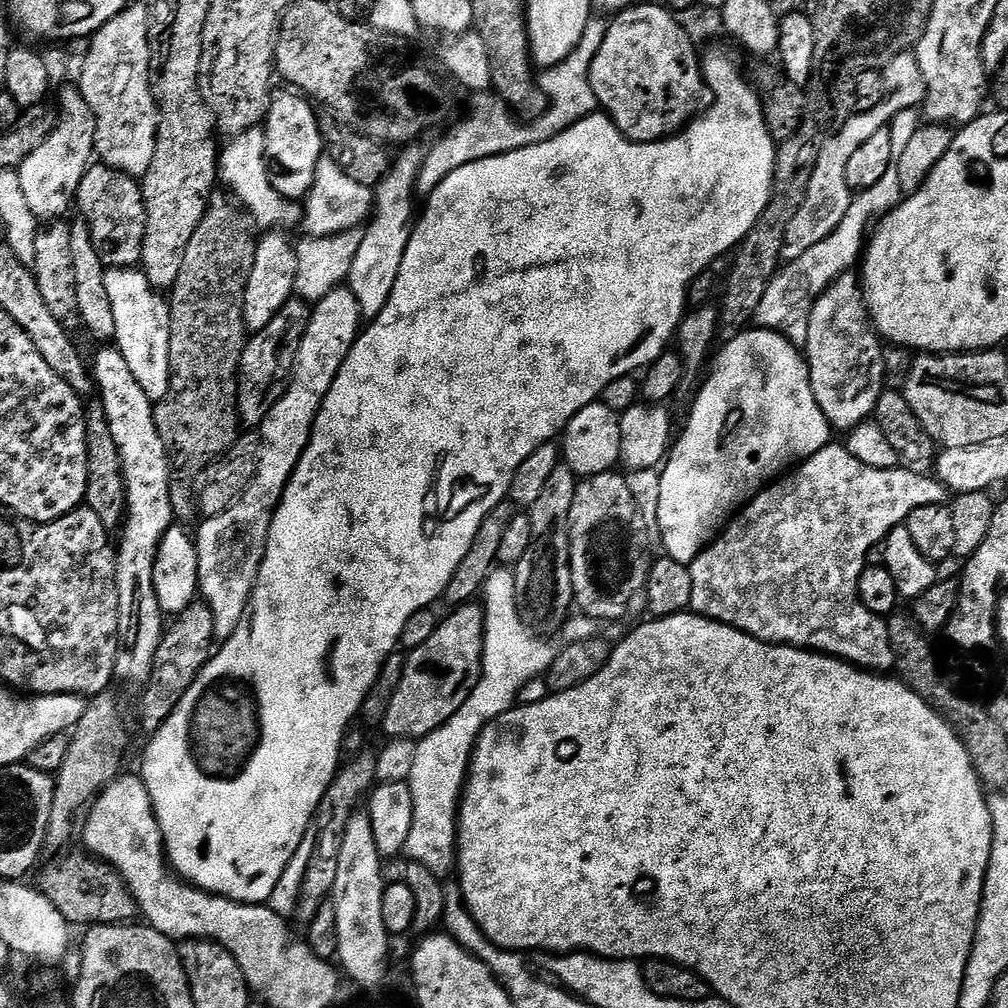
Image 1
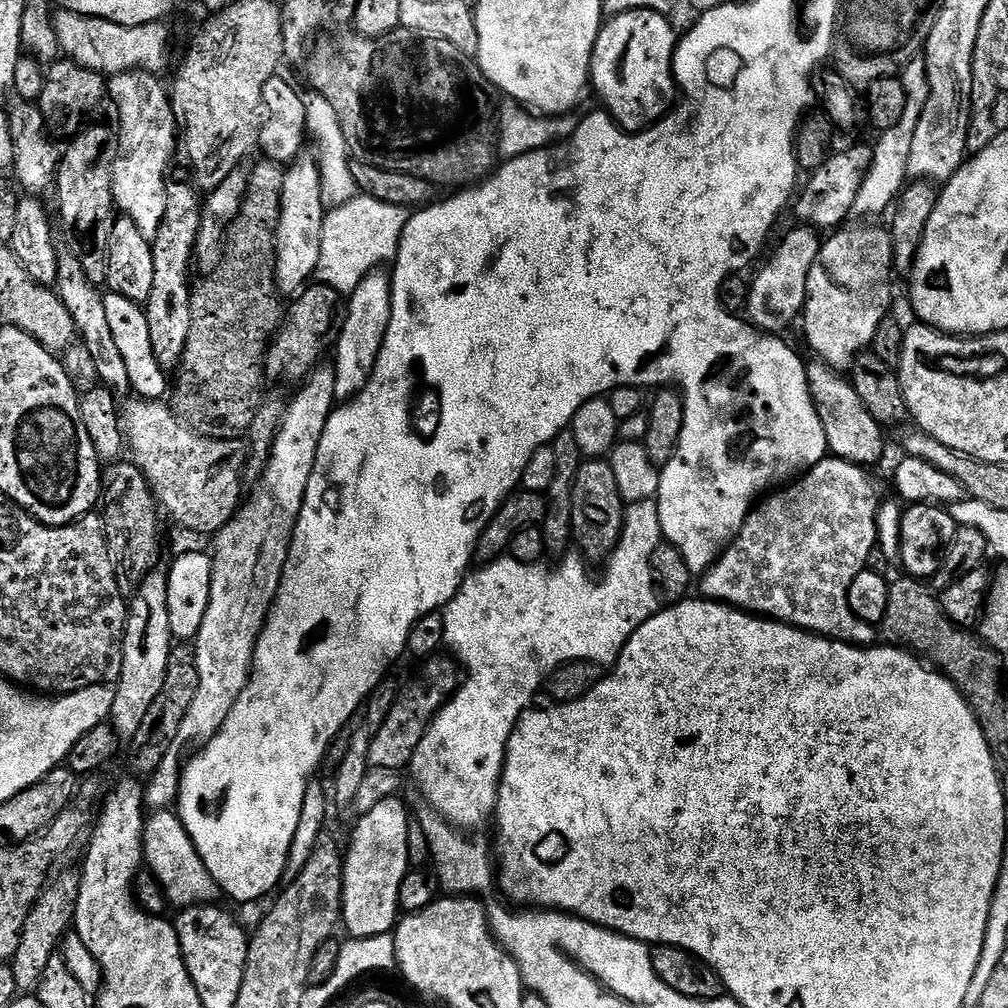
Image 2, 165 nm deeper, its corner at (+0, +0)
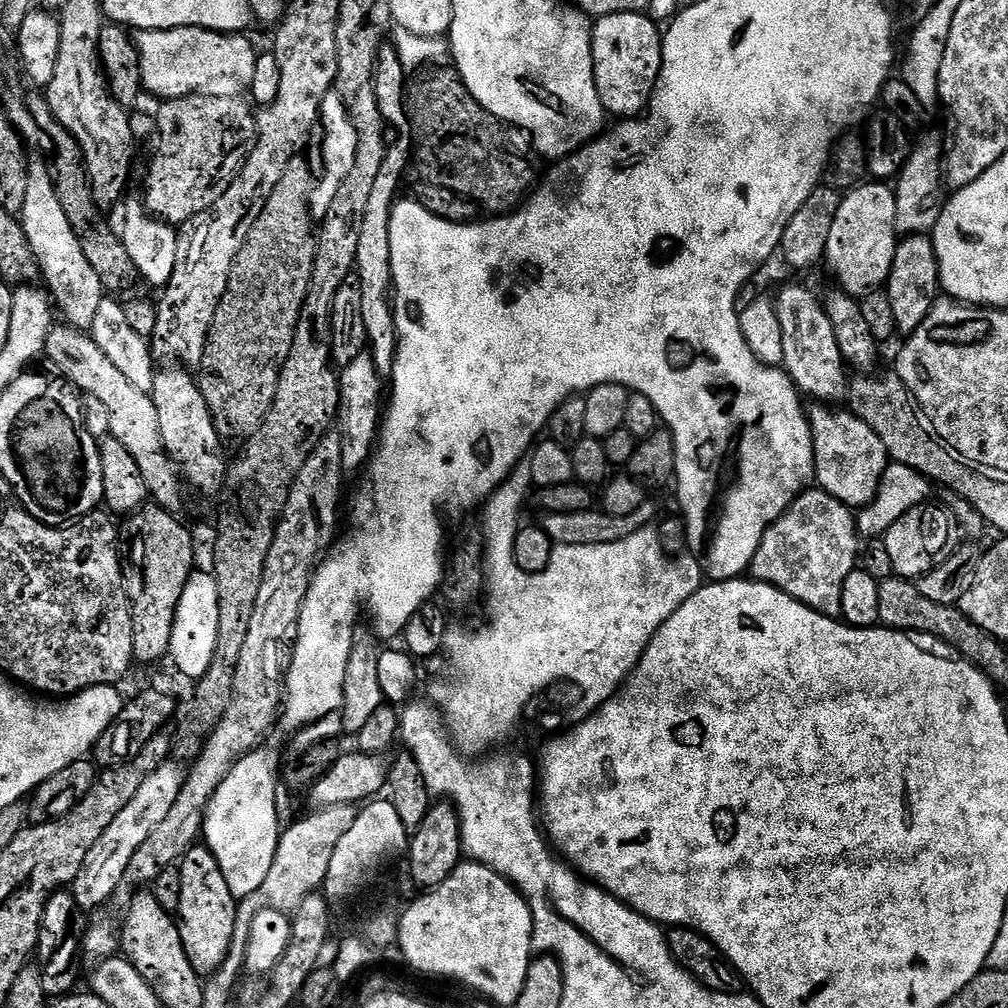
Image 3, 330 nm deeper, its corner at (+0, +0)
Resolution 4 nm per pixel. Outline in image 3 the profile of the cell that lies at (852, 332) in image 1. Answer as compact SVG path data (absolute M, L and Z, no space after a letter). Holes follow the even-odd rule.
M864 182L851 189L841 199L838 214L834 218L834 226L830 226L830 242L826 242L826 265L837 280L839 291L848 295L863 298L870 292L883 289L888 283L888 275L894 262L898 233L895 228L895 194L884 182Z

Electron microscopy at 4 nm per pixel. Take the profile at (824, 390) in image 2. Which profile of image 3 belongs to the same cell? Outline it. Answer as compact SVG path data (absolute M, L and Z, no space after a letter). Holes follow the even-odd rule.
M788 284L774 296L774 303L778 326L782 328L782 367L795 384L797 392L807 399L809 396L809 401L823 402L829 406L835 405L835 400L843 401L848 394L850 378L842 350L838 350L838 338L834 338L834 326L826 314L821 297L800 284Z

